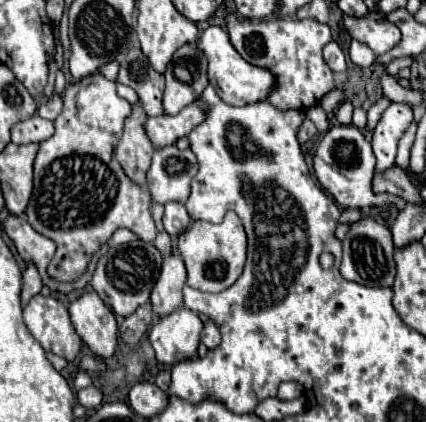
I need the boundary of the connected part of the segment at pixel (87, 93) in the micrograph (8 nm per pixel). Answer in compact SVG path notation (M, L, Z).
M93 73L79 83L67 85L63 111L55 119L55 133L41 143L35 159L33 197L27 205L29 225L55 241L57 253L47 273L55 281L77 281L95 251L111 239L119 227L135 231L143 241L157 235L151 217L151 195L133 183L113 157L115 137L123 131L123 121L131 113L131 103L117 95L117 85L101 73Z

